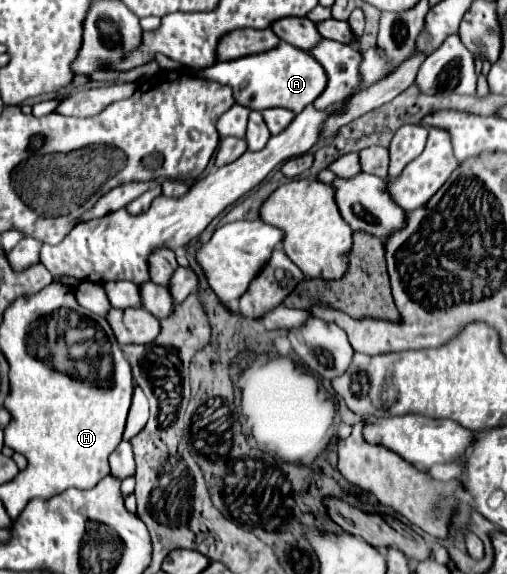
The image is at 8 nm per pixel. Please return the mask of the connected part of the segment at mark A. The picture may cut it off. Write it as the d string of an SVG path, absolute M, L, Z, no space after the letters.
M280 42L278 48L272 48L268 52L236 58L230 62L216 62L216 66L200 70L196 76L230 86L234 90L234 100L250 110L280 106L292 110L294 114L300 114L308 104L312 104L320 92L324 92L328 80L324 68L320 62L316 62L316 58L286 42Z

